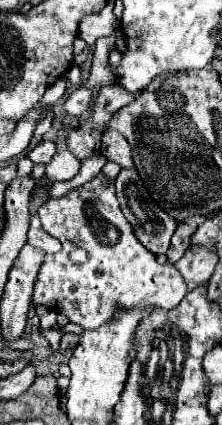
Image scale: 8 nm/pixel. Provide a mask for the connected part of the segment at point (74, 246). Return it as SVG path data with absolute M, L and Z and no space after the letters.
M104 173L96 175L94 179L80 185L76 191L66 193L60 199L46 201L38 209L38 217L42 229L62 243L62 251L44 257L40 277L36 281L32 295L36 305L44 305L50 311L62 313L72 323L84 329L96 329L104 323L112 323L116 313L120 311L148 309L148 307L174 309L186 295L186 285L178 269L174 265L160 265L146 247L140 247L136 235L132 235L132 225L128 223L128 219L124 219L124 213L116 203L114 179L106 177Z

